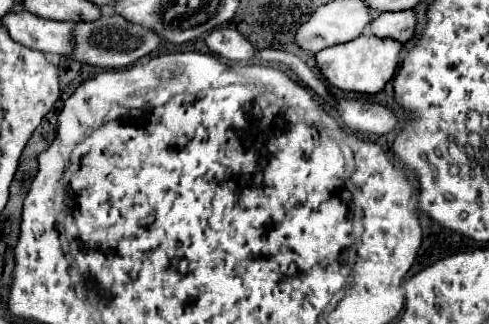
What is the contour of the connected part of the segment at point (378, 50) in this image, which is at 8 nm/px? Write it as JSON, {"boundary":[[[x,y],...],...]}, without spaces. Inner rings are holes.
{"boundary":[[[364,33],[348,43],[332,45],[316,53],[316,61],[322,69],[322,75],[338,89],[344,91],[358,91],[358,93],[380,93],[388,81],[396,75],[398,57],[402,45],[396,39],[378,39],[376,35]],[[392,49],[392,51],[390,51]]]}

